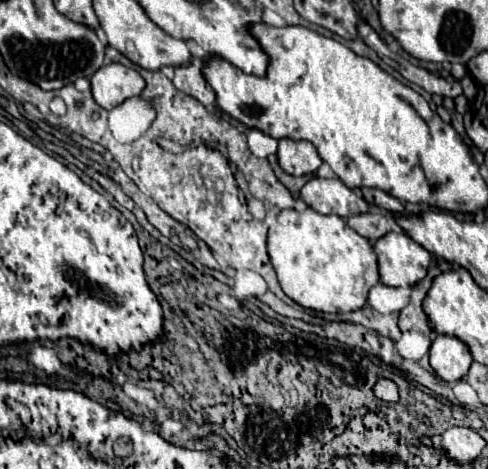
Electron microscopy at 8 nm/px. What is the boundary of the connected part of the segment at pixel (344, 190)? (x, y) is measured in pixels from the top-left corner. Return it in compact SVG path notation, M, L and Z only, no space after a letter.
M312 178L302 186L302 200L320 214L336 214L350 218L354 214L368 212L366 200L350 190L342 180Z

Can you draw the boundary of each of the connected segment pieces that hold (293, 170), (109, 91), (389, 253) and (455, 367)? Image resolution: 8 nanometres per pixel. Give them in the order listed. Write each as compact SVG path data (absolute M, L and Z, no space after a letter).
M282 138L278 142L278 152L276 154L278 154L278 162L280 162L282 170L292 174L292 176L312 174L322 164L322 158L320 158L318 150L308 140Z
M122 64L102 66L90 78L90 84L92 84L94 100L104 110L112 110L118 104L122 104L124 100L128 100L132 96L140 96L142 90L146 88L146 82L140 76L140 72L134 68L126 68Z
M388 232L374 244L374 252L378 254L380 282L386 286L414 286L430 266L430 252L404 232Z
M438 334L434 338L430 348L430 366L442 380L446 382L460 380L462 376L468 374L470 364L472 354L462 340L444 334Z

